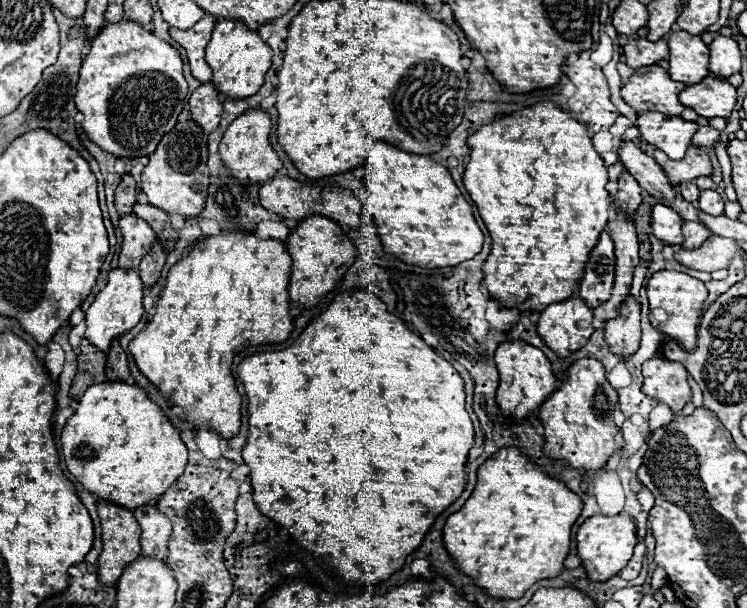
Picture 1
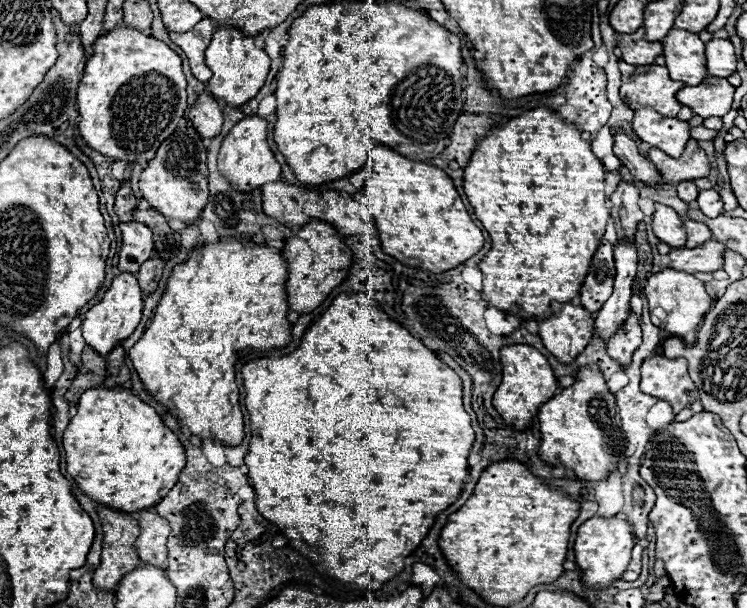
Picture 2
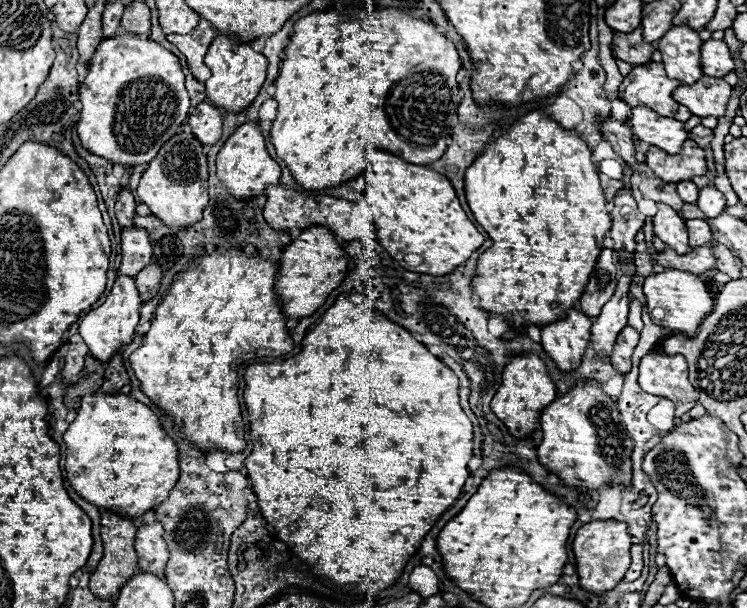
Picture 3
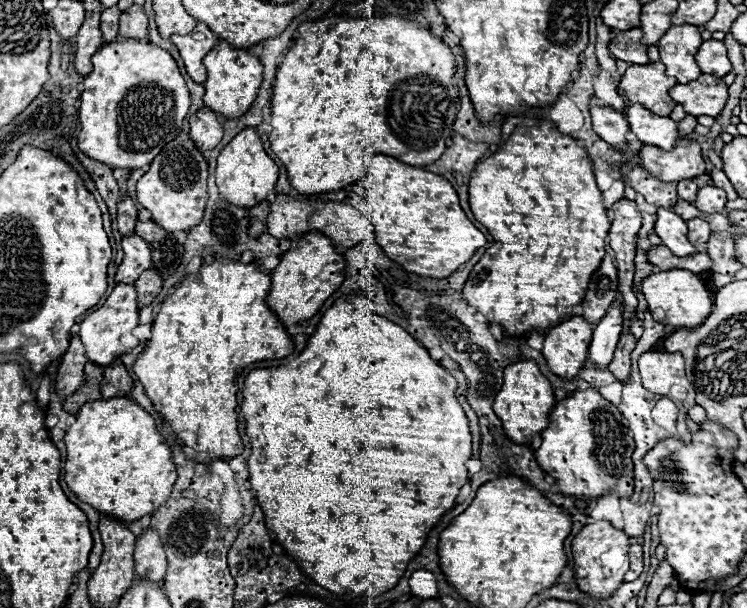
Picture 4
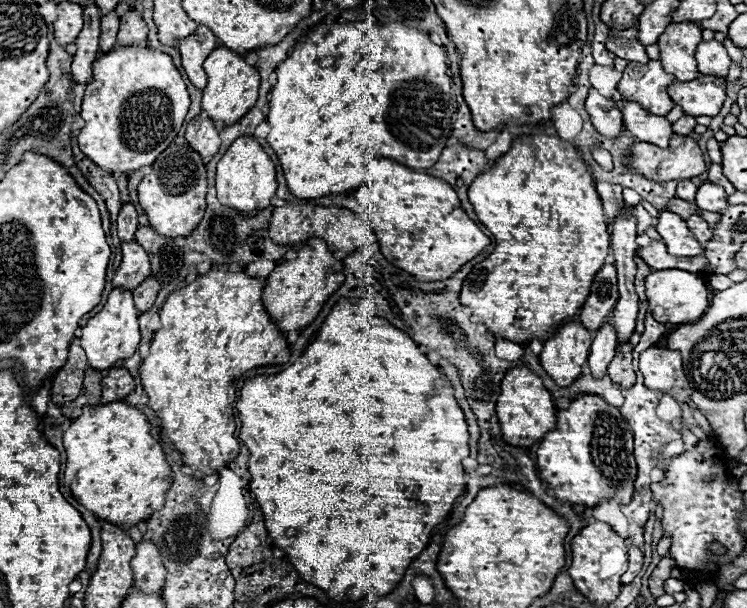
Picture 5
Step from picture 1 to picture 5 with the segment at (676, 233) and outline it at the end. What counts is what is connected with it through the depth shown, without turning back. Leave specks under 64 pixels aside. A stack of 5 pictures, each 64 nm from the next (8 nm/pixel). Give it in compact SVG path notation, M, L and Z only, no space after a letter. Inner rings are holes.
M662 212L658 218L656 230L660 232L670 254L686 256L686 258L704 254L704 248L694 238L694 234L688 230L686 222L682 218L678 218L678 214L674 214L674 212Z

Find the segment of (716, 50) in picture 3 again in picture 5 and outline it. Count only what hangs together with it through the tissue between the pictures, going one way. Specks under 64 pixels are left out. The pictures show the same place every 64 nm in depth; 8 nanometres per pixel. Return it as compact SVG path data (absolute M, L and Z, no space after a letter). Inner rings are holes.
M702 42L696 50L696 62L698 62L698 72L706 76L726 76L728 66L730 66L730 56L726 48L716 42Z

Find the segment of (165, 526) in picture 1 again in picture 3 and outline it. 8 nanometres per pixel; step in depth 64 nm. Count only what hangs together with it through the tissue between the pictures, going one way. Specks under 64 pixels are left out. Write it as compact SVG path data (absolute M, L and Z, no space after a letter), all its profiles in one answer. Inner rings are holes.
M154 522L152 526L140 526L136 532L136 554L138 554L138 572L150 572L154 576L162 576L166 562L168 562L168 550L166 542L162 538L164 530L162 524Z

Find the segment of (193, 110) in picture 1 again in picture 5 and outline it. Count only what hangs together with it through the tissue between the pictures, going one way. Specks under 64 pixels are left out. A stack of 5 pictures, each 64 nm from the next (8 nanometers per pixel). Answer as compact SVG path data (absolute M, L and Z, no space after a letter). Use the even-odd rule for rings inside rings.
M200 114L194 120L190 120L190 124L186 126L186 134L184 134L188 146L198 152L204 160L210 160L218 148L220 148L220 136L218 136L218 128L216 124Z

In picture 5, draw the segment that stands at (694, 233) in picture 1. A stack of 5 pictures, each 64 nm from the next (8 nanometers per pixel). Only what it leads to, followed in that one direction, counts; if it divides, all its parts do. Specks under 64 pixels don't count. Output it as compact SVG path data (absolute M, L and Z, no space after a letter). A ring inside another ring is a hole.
M692 214L686 222L688 222L688 228L694 232L694 236L696 236L696 240L698 240L700 244L706 244L706 242L712 238L712 228L710 228L710 224L704 222L698 214Z

